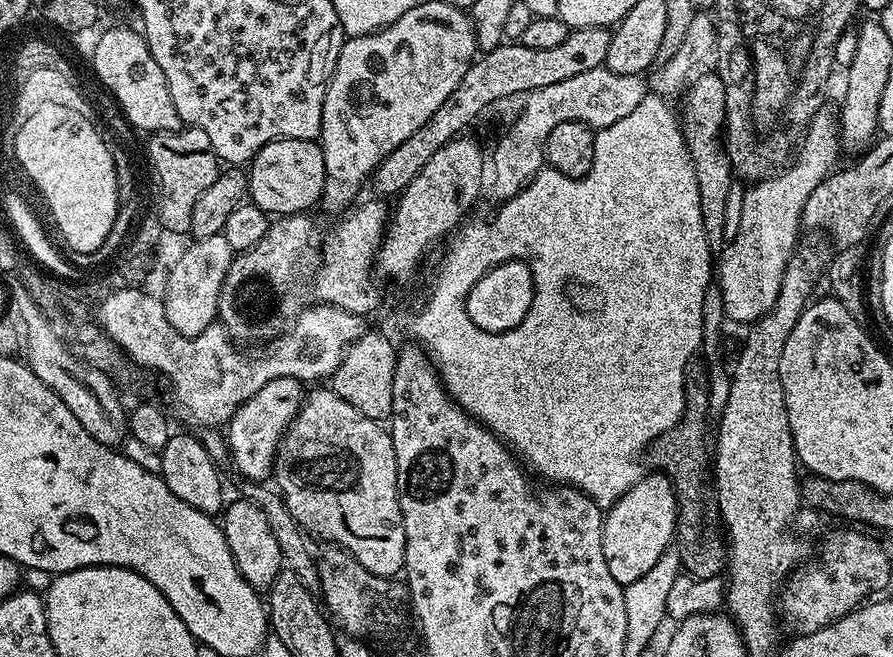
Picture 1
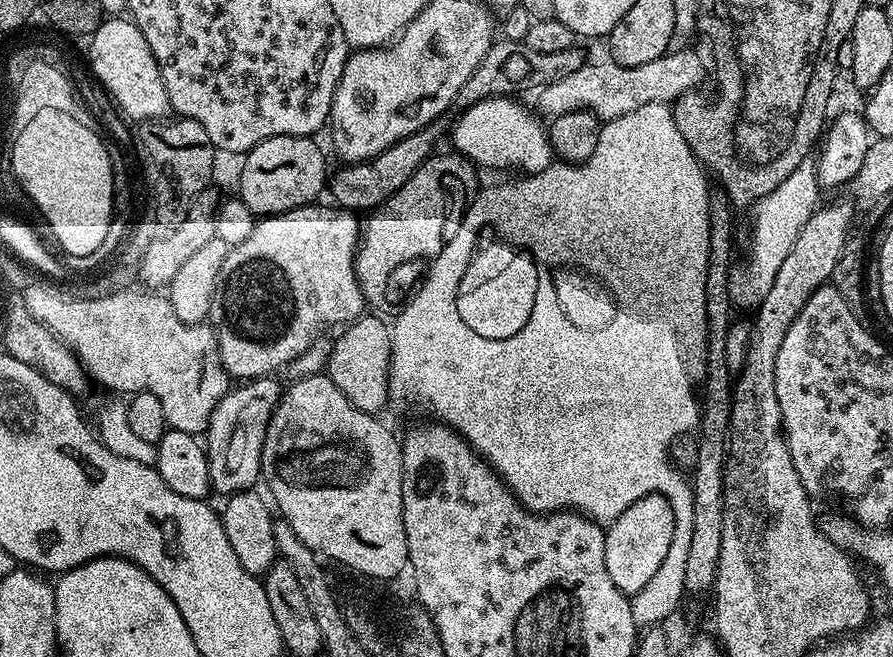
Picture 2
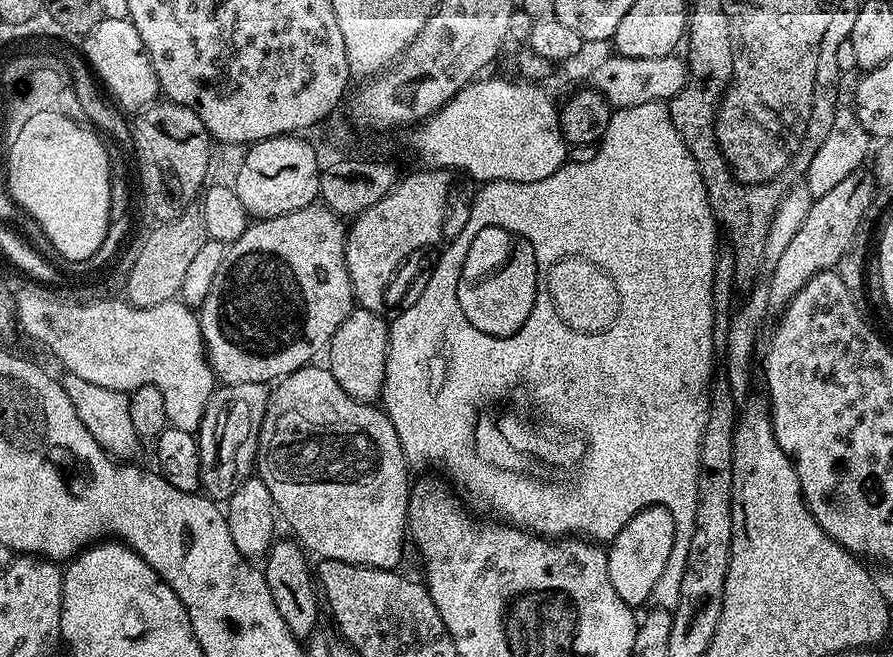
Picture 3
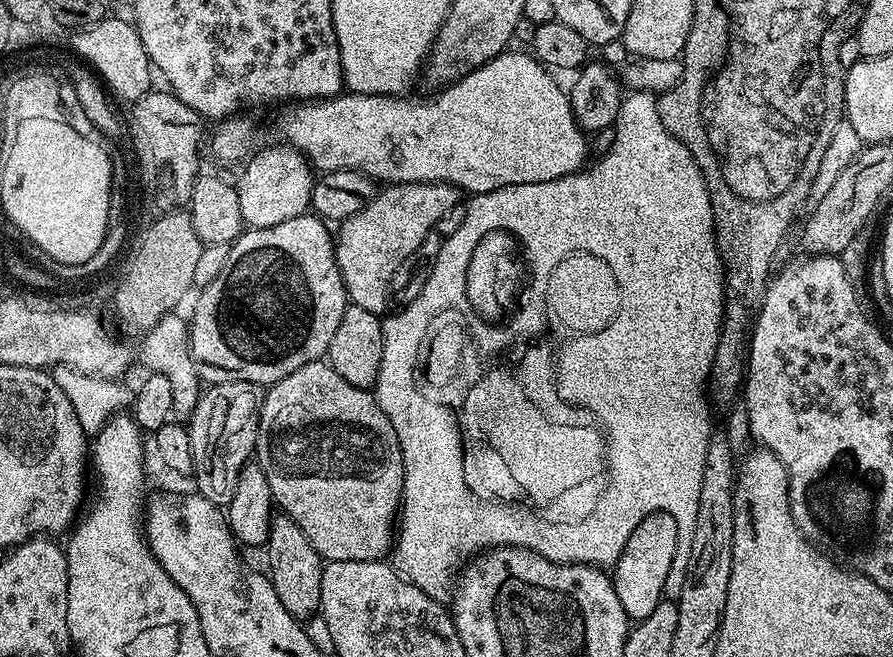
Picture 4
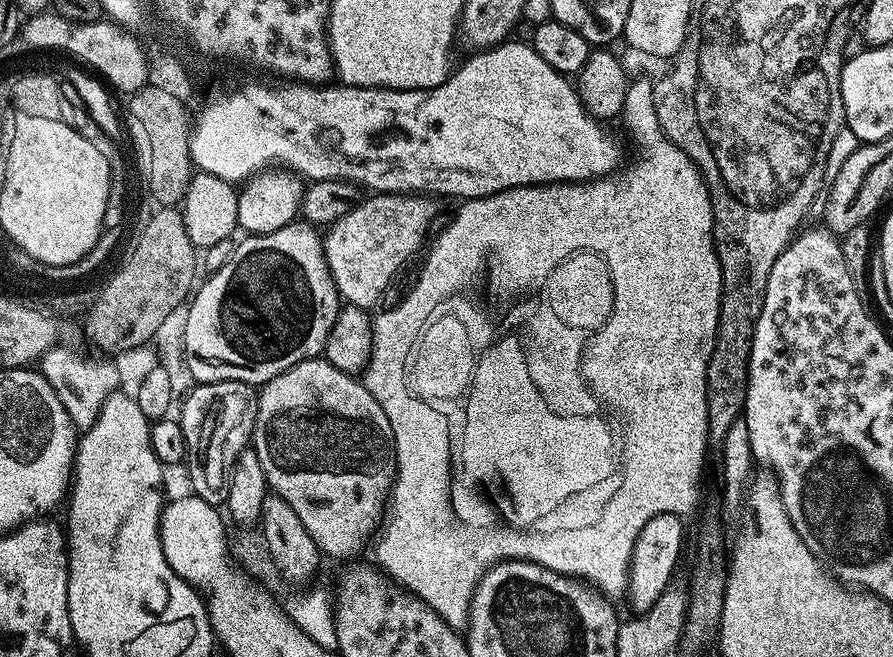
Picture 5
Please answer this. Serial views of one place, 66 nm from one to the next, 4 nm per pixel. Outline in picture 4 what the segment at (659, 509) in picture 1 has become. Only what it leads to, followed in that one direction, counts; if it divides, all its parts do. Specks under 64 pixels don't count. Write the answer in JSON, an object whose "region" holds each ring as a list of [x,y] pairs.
{"region":[[[655,512],[642,518],[634,534],[630,534],[630,542],[626,542],[620,561],[614,565],[616,593],[629,621],[645,620],[654,610],[654,606],[662,603],[666,574],[670,574],[670,562],[674,562],[674,550],[678,546],[680,523],[681,521],[675,520],[670,514]]]}

